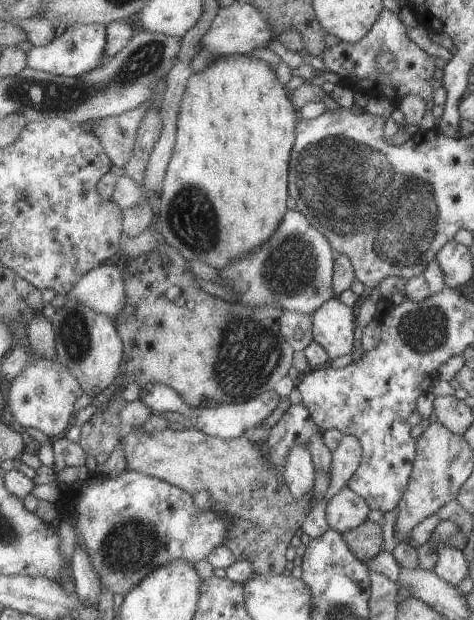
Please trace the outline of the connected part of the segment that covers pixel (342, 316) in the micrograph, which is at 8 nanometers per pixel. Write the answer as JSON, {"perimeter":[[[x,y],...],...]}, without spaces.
{"perimeter":[[[332,297],[321,303],[311,315],[313,340],[324,348],[330,361],[334,360],[351,353],[355,324],[352,306],[346,306]]]}

